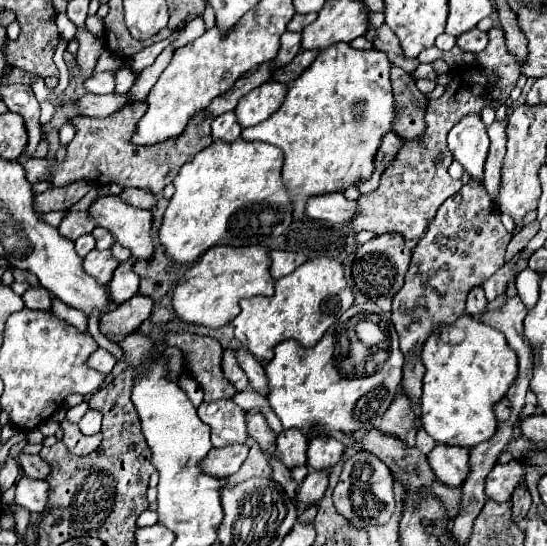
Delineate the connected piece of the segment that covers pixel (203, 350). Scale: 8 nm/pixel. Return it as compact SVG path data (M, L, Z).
M170 333L168 345L180 347L186 359L186 371L204 389L204 401L232 399L238 391L224 379L222 373L222 345L216 339L192 333Z

